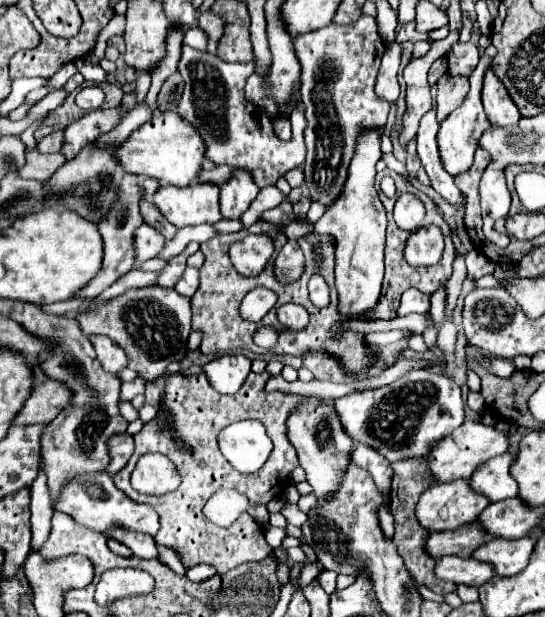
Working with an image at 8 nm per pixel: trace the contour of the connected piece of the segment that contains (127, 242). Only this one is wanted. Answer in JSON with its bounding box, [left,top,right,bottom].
[75,174,143,300]

